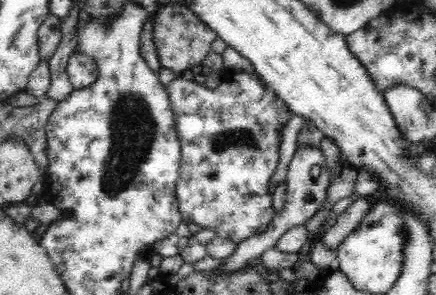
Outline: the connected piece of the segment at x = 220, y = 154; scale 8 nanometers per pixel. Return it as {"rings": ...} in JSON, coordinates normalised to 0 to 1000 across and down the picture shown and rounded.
{"rings":[[[514,241],[509,285],[495,305],[477,305],[420,261],[404,261],[381,302],[415,488],[413,597],[401,631],[415,736],[461,773],[486,773],[500,803],[525,807],[541,827],[592,793],[633,725],[615,617],[638,563],[642,447],[670,380],[587,251],[564,244]]]}

